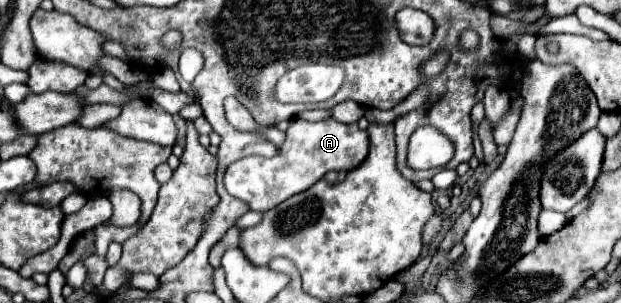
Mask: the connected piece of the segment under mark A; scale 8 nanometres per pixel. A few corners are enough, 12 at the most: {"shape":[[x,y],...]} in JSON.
{"shape":[[296,119],[280,153],[224,175],[230,195],[268,211],[368,157],[356,123]]}

